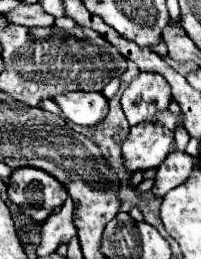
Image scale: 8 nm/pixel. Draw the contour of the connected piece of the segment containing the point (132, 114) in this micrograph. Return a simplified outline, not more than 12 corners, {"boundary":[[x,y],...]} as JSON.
{"boundary":[[141,72],[121,96],[131,126],[157,122],[171,86]]}

